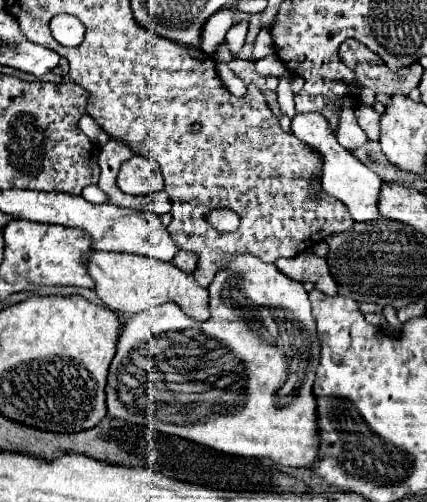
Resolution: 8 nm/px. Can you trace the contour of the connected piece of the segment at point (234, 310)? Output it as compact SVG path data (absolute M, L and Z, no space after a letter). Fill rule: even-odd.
M239 254L219 268L209 294L211 318L207 322L187 320L173 302L139 312L125 322L107 376L107 414L111 418L125 416L127 422L145 424L163 434L193 440L219 452L271 458L281 466L311 468L319 456L319 426L313 394L319 338L303 284L283 276L275 264L267 264L251 254ZM291 370L293 374L303 374L303 384L287 408L277 408L275 396L287 382Z

